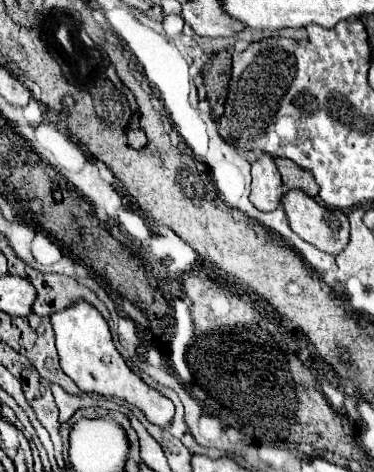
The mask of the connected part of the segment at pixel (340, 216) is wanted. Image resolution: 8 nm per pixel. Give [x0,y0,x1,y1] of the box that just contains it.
[283,190,349,254]

